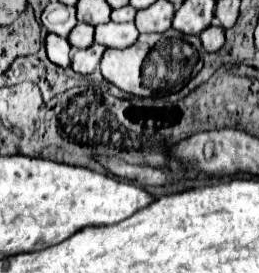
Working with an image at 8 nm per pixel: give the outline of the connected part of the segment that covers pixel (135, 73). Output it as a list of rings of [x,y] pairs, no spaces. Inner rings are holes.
[[[139,35],[139,39],[127,49],[107,49],[103,55],[101,73],[107,81],[117,85],[121,91],[127,91],[131,95],[147,95],[151,93],[143,87],[143,63],[147,55],[149,55],[149,35]]]

